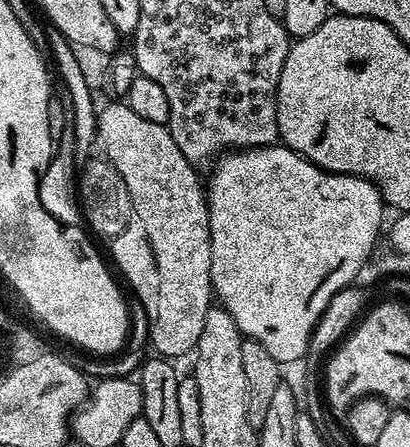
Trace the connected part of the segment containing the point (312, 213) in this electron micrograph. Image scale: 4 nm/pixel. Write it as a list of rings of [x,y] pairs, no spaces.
[[[281,142],[270,144],[267,148],[231,150],[217,157],[216,163],[210,170],[210,181],[207,179],[204,187],[212,246],[210,286],[217,303],[224,310],[228,310],[228,314],[232,314],[232,322],[236,322],[243,337],[260,342],[260,346],[264,346],[264,350],[268,350],[268,354],[272,354],[272,358],[276,358],[279,365],[283,366],[294,359],[305,357],[310,350],[310,340],[314,329],[318,320],[325,314],[325,308],[332,301],[332,296],[337,291],[353,285],[357,272],[375,255],[374,243],[377,242],[378,231],[382,228],[382,208],[384,209],[382,195],[378,193],[378,188],[370,180],[359,176],[338,176],[335,172],[326,172],[325,169],[313,164],[311,160],[304,159]]]

